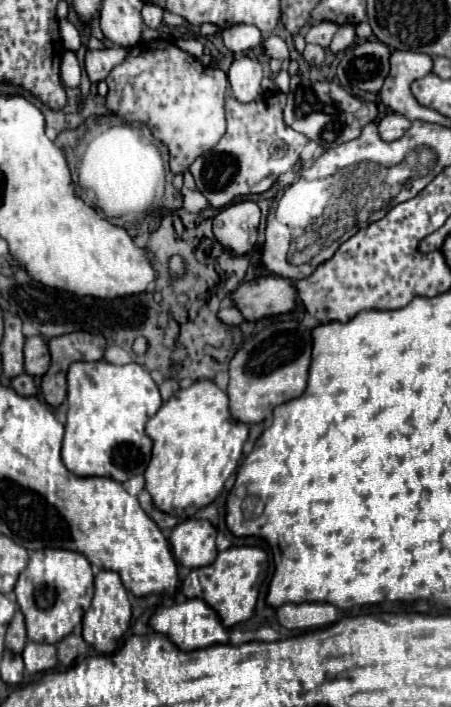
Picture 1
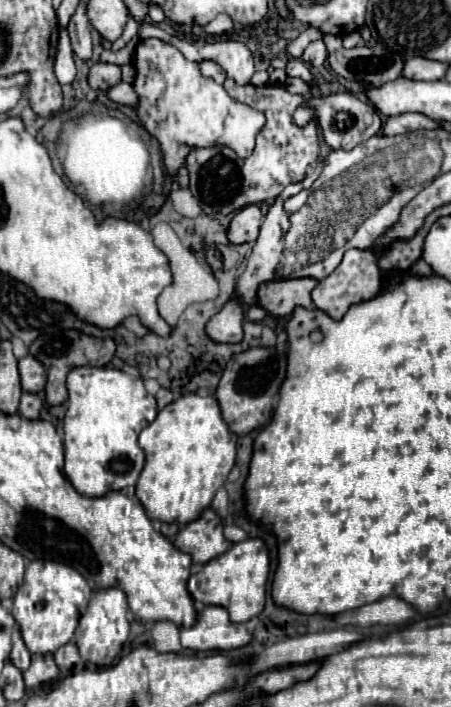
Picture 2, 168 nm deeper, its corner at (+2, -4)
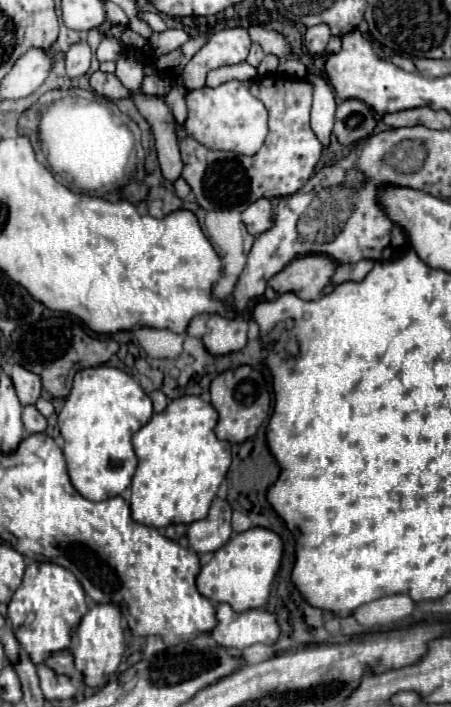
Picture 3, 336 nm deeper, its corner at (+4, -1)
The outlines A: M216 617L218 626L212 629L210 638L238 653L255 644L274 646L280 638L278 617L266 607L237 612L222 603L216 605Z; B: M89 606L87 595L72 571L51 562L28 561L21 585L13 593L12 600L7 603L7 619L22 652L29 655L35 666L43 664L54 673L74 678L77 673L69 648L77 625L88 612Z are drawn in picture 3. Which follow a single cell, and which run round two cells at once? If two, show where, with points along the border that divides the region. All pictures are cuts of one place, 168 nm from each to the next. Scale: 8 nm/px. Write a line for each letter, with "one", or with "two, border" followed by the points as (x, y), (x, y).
A: one
B: two, border (68, 650), (64, 649), (54, 652), (42, 663)

